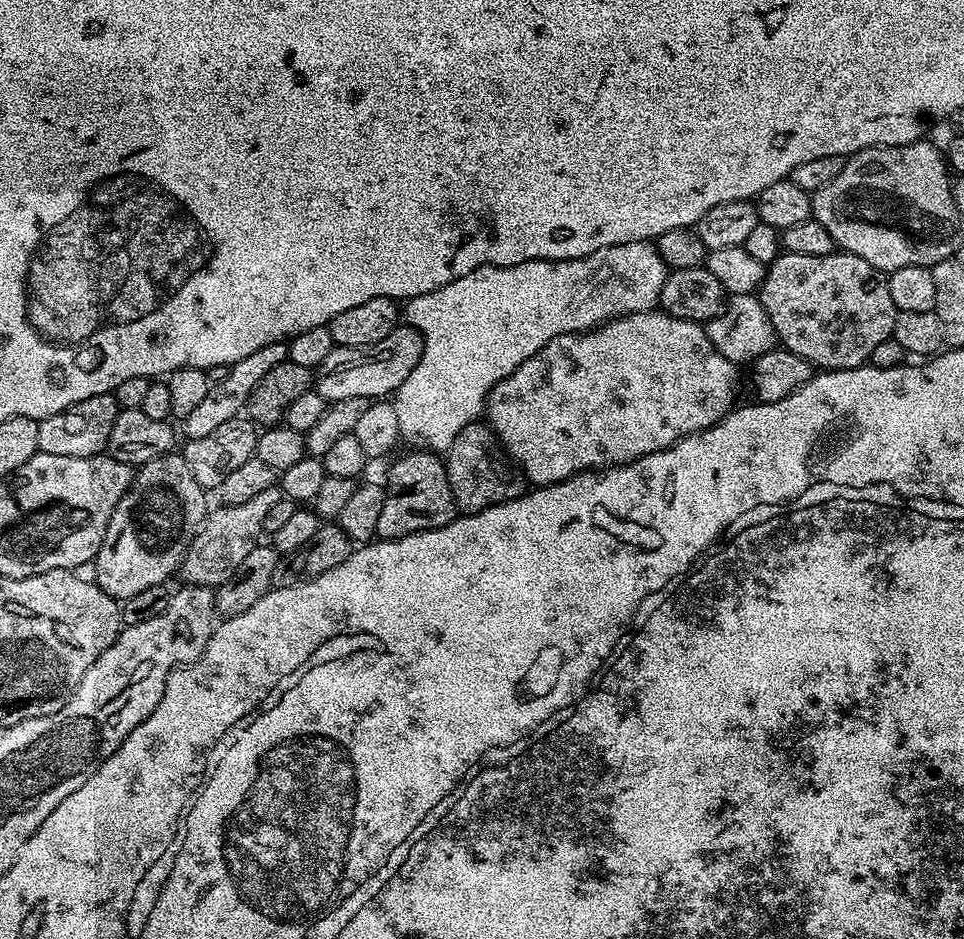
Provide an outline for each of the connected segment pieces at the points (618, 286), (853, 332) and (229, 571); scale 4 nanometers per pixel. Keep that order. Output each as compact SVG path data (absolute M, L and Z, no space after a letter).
M639 240L638 242L606 246L602 250L594 250L594 254L586 254L582 258L574 258L573 260L531 260L514 266L483 264L478 270L470 270L470 274L462 274L462 278L454 278L454 282L446 282L446 286L438 286L438 290L430 290L430 294L418 294L414 298L410 298L403 305L402 320L407 327L420 332L420 337L424 339L424 345L422 346L422 358L418 358L418 366L414 366L414 370L410 370L410 378L406 378L406 382L402 382L402 386L396 389L394 399L391 401L394 406L394 414L398 414L401 437L417 440L420 443L417 445L437 454L447 453L448 448L454 442L454 438L458 438L462 429L481 419L488 403L488 395L492 393L492 387L498 382L502 382L502 378L514 374L514 370L518 370L518 366L522 366L522 362L526 362L526 358L538 354L538 350L542 350L542 346L546 346L546 342L550 342L562 334L589 332L592 328L598 328L608 320L614 320L618 316L653 311L660 303L662 286L666 282L669 271L668 265L662 262L655 243Z
M834 250L825 256L784 252L777 256L771 264L767 265L764 273L764 281L760 283L758 295L762 302L762 306L766 310L766 314L770 318L770 322L774 326L777 341L779 341L783 347L789 348L794 354L798 354L798 358L806 358L808 362L820 370L863 368L871 361L875 348L877 348L881 342L893 339L892 331L894 330L897 311L894 306L894 298L890 298L888 276L877 270L874 266L870 266L870 262L866 262L866 258L858 258L854 254L850 254L843 250Z
M279 485L266 487L256 498L250 498L240 504L229 504L211 509L205 517L195 538L185 549L185 558L181 561L182 574L187 585L202 585L217 588L233 576L234 571L242 564L250 550L256 548L264 534L267 512L284 499Z

